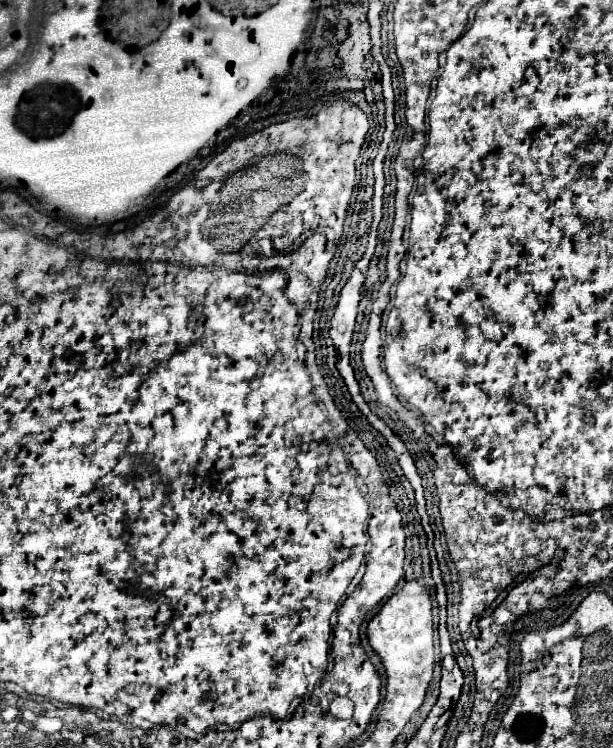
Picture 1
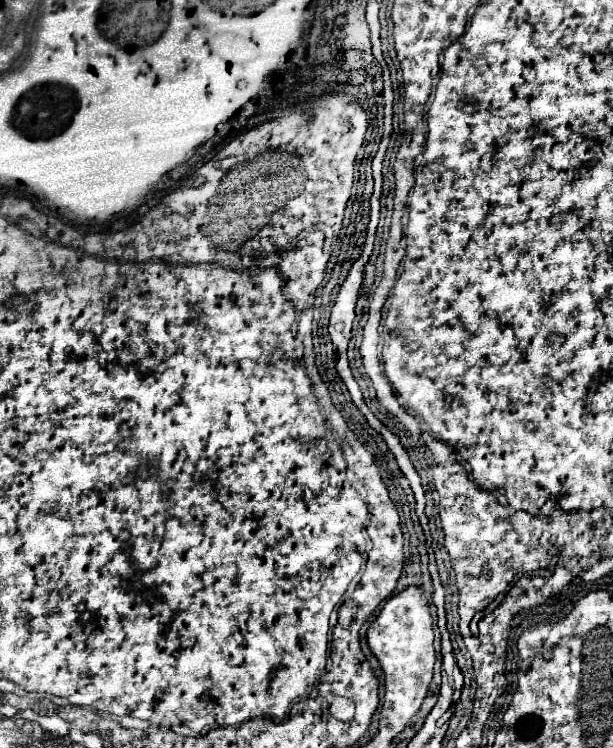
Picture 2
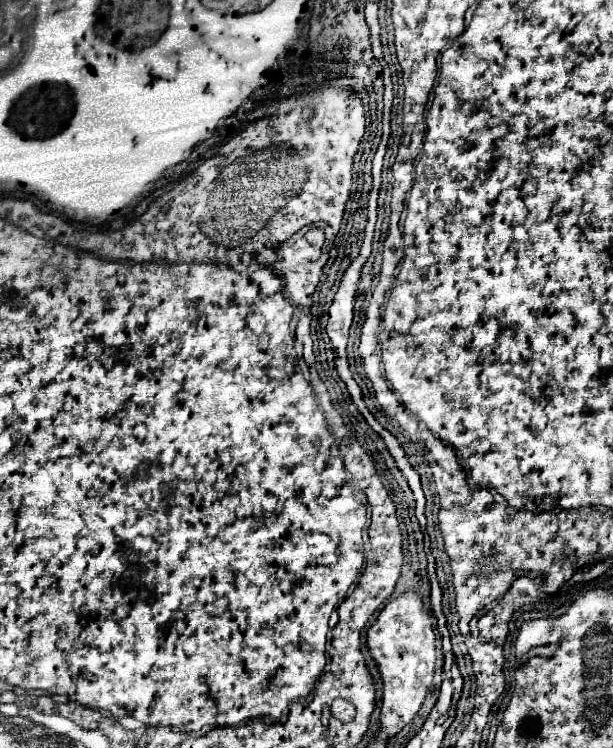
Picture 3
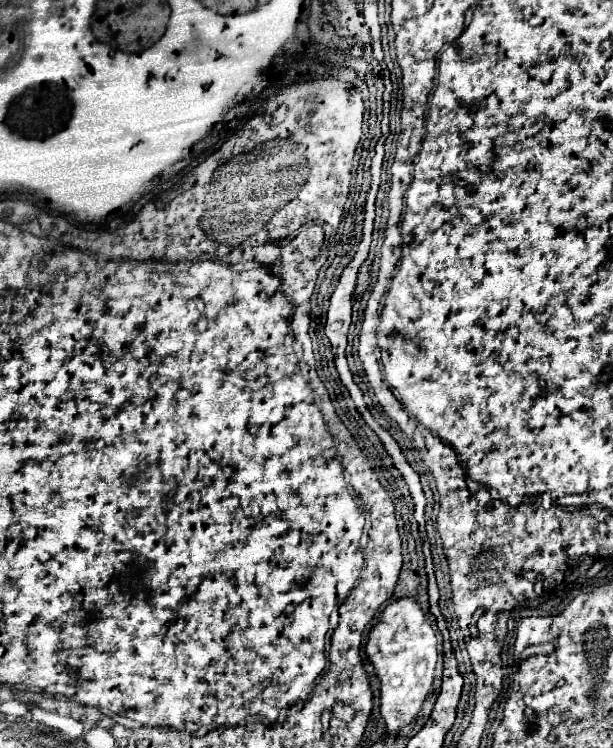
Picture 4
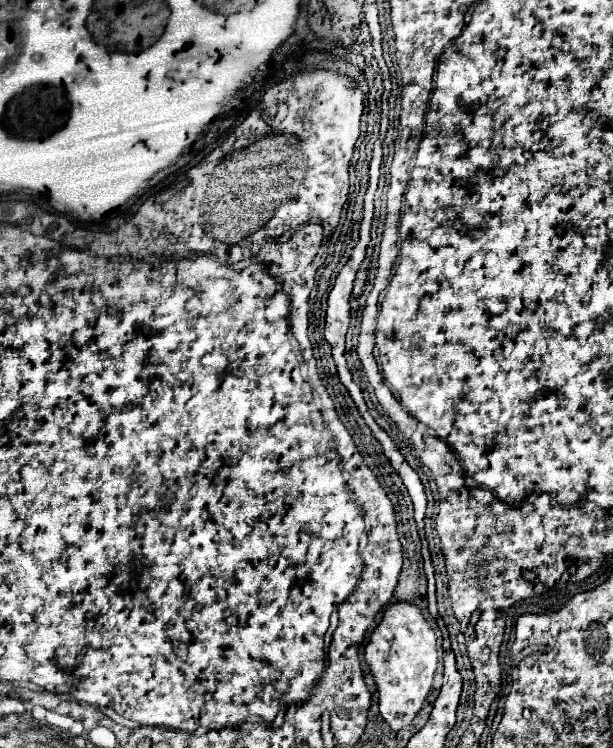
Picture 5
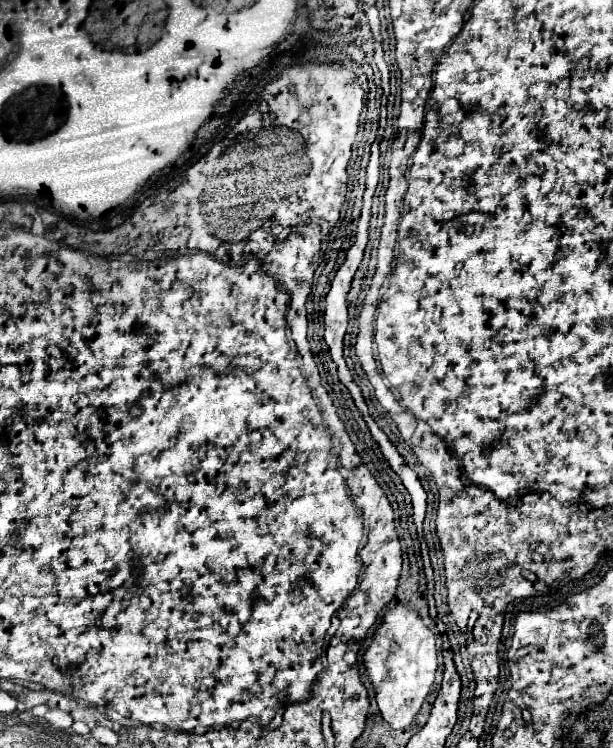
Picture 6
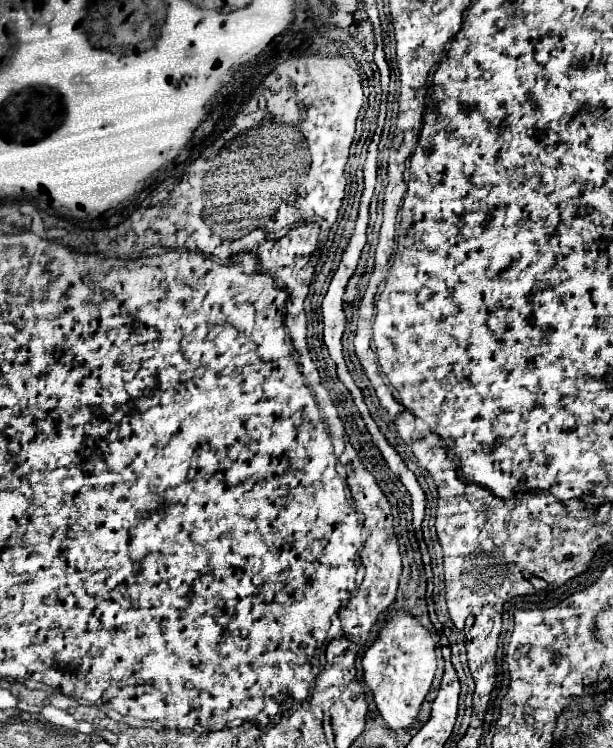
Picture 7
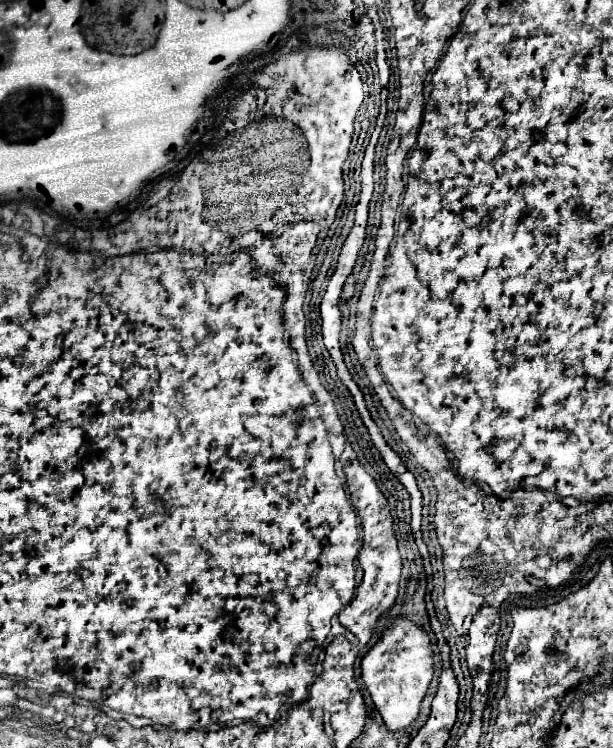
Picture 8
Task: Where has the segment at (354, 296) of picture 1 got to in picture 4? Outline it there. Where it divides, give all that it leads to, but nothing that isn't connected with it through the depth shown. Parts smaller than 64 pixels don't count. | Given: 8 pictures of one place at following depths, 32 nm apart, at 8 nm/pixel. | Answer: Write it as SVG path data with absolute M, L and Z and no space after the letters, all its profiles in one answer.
M364 232L356 256L344 268L344 272L340 276L340 282L338 282L332 298L330 298L326 336L330 338L332 352L336 356L336 364L344 364L346 362L344 350L346 350L348 328L350 328L350 322L352 322L352 294L354 294L354 288L356 288L358 270L360 270L362 262L368 258L370 242L372 242L372 232Z

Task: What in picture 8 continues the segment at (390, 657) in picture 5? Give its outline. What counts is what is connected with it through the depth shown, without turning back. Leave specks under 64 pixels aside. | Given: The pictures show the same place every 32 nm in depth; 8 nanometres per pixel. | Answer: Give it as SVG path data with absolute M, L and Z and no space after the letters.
M396 618L380 636L380 640L366 652L366 656L362 658L362 680L378 708L378 712L382 714L384 722L388 724L388 730L400 730L400 728L408 728L420 710L420 702L424 700L428 686L432 682L432 674L434 674L434 652L432 652L432 640L430 636L412 620L408 618Z

